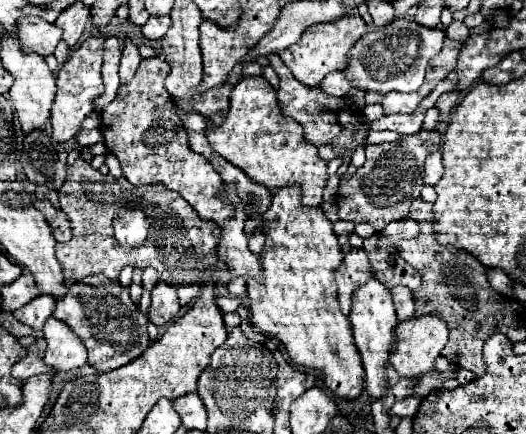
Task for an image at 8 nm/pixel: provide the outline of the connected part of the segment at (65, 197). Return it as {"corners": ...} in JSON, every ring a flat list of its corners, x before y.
{"corners":[[77,158,75,164,67,166,67,180,59,190,59,204,65,210,67,218,73,226,73,240,65,244,57,244,57,258,63,266,63,276,67,280,79,282,91,274,105,274,109,280,117,280,123,266,133,268,155,268,159,278,169,284,181,284,181,276,187,270,207,270,217,264,217,244,221,236,221,228,215,222,201,220,199,214,181,198,181,194,169,190,163,184,147,184,147,186,133,186,125,178,109,178,101,172,93,170,89,162]]}

